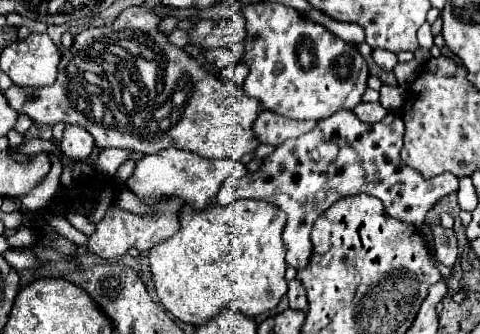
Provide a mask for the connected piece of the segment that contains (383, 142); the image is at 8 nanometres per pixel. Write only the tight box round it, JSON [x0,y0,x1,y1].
[218,111,458,271]

